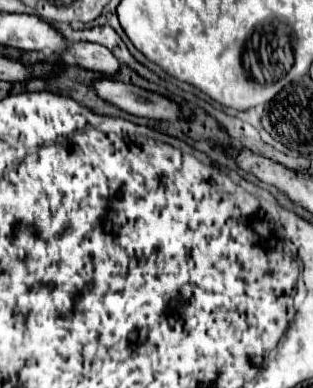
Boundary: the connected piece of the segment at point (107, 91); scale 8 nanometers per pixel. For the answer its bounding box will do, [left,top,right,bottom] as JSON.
[91,79,181,121]

